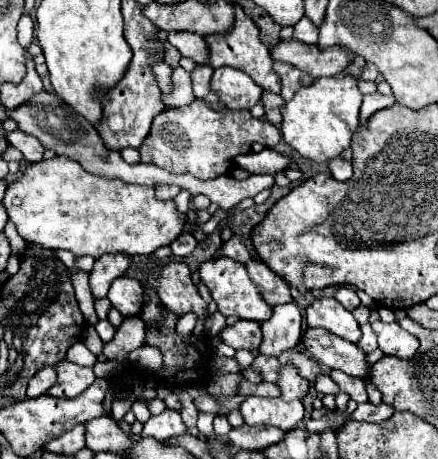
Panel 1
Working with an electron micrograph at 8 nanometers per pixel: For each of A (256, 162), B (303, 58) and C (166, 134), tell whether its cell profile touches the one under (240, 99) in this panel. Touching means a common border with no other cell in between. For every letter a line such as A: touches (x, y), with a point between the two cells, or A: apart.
A: apart
B: apart
C: touches (238, 109)

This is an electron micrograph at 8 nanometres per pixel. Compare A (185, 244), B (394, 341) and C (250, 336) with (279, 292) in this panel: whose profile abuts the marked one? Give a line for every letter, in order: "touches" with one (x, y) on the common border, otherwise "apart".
A: apart
B: apart
C: apart

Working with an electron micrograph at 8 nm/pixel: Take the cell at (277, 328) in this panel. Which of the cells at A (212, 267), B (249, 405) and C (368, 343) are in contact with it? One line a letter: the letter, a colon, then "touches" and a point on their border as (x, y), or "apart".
A: touches (270, 316)
B: apart
C: apart

